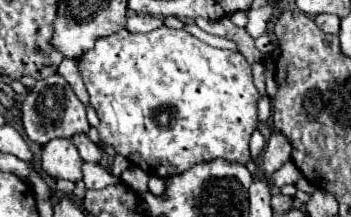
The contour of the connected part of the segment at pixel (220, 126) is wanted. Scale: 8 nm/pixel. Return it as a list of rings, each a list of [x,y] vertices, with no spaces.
[[[166,26],[146,34],[122,30],[98,40],[90,52],[82,54],[80,72],[90,94],[90,104],[100,118],[100,140],[144,172],[166,178],[214,158],[242,164],[250,160],[248,144],[258,126],[256,102],[260,92],[252,82],[250,64],[240,52],[208,46],[186,30],[172,30]]]

